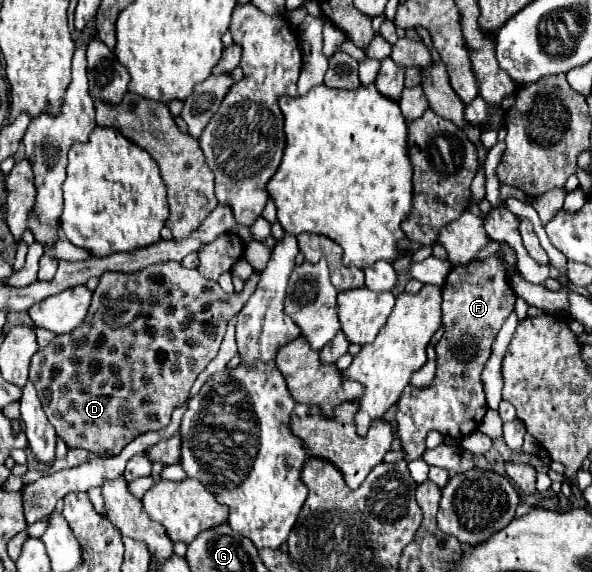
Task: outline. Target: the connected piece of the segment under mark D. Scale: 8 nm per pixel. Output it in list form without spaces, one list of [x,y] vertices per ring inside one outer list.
[[[177,261],[153,263],[137,273],[103,273],[93,291],[91,309],[81,329],[57,335],[51,345],[43,351],[39,349],[31,359],[29,379],[35,381],[43,409],[57,429],[57,435],[67,447],[119,455],[133,437],[145,431],[163,429],[169,423],[173,409],[187,401],[197,375],[217,355],[227,321],[241,311],[255,292],[259,279],[260,274],[253,271],[242,292],[227,295],[217,281],[205,279],[197,269],[187,269]]]

